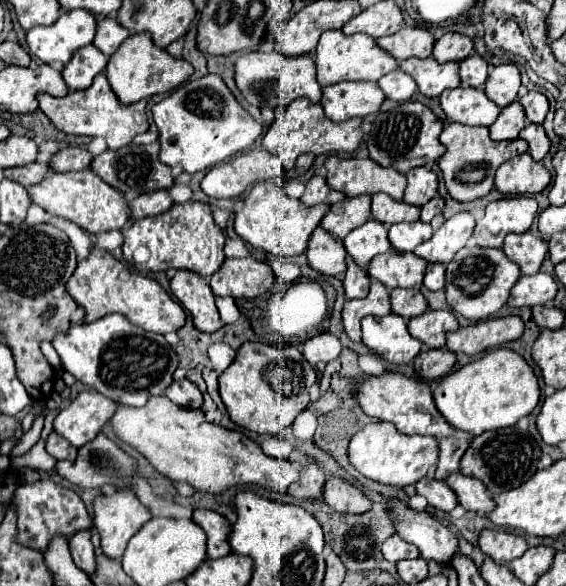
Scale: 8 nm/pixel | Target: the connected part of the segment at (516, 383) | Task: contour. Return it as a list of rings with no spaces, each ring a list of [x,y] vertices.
[[[498,348],[486,352],[478,360],[468,362],[456,372],[450,372],[436,384],[432,396],[438,412],[450,426],[478,436],[488,430],[512,426],[522,416],[528,416],[538,404],[540,388],[534,370],[522,356],[508,348]]]

